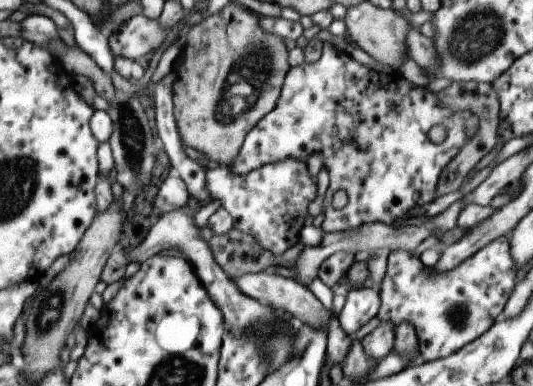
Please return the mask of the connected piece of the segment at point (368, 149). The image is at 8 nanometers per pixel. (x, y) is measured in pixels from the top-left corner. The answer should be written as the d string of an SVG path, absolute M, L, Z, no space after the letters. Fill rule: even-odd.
M324 41L321 48L320 58L316 62L306 64L302 61L300 66L294 66L289 68L286 76L284 77L280 94L274 108L266 113L258 122L254 125L254 128L250 129L250 132L244 136L244 140L240 145L237 155L234 160L229 164L230 172L232 174L238 174L238 176L244 176L248 172L252 172L255 168L260 168L264 164L274 164L274 162L280 162L280 160L286 160L291 158L292 160L300 160L305 162L311 154L318 154L322 162L322 169L328 174L328 187L323 196L321 213L324 216L322 223L320 224L320 230L323 233L339 233L339 232L356 232L358 228L366 226L367 224L386 224L386 226L393 226L395 220L409 218L409 211L415 207L426 208L430 202L436 198L436 183L438 182L438 175L442 172L442 168L450 162L450 159L458 154L458 151L478 130L478 118L474 113L469 110L451 111L444 106L438 104L438 98L436 98L436 92L431 92L427 89L427 86L412 85L408 80L404 79L398 71L392 71L390 73L377 72L370 67L356 62L344 51L335 48L330 42ZM440 124L444 126L446 135L442 142L435 144L430 142L426 136L426 132L431 126ZM342 190L346 194L346 204L339 210L332 207L332 196L334 192Z

